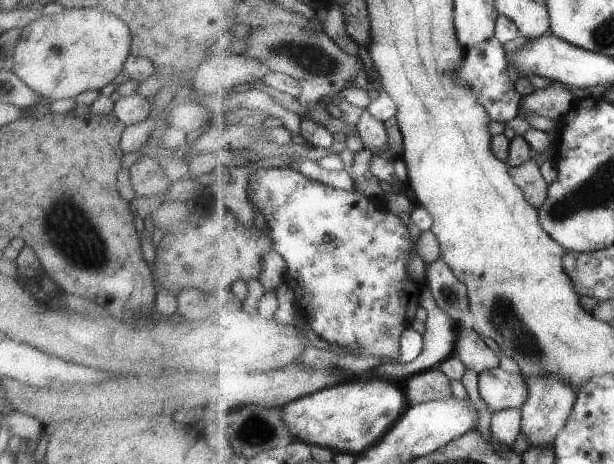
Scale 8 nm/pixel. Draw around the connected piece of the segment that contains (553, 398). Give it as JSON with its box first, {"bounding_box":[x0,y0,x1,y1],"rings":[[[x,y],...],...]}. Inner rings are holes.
{"bounding_box":[520,373,578,447],"rings":[[[520,373],[525,379],[529,389],[529,399],[523,405],[523,431],[524,435],[532,447],[541,445],[553,445],[555,437],[559,436],[559,431],[565,427],[567,419],[571,416],[571,409],[574,409],[575,401],[578,401],[578,390],[571,385],[567,377],[561,375],[525,375]]]}

